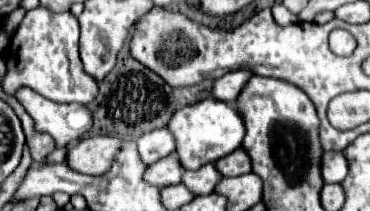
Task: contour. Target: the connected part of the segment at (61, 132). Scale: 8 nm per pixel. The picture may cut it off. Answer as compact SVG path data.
M28 87L20 89L16 99L34 119L36 131L52 135L56 147L72 145L92 127L92 115L86 105L54 103Z

